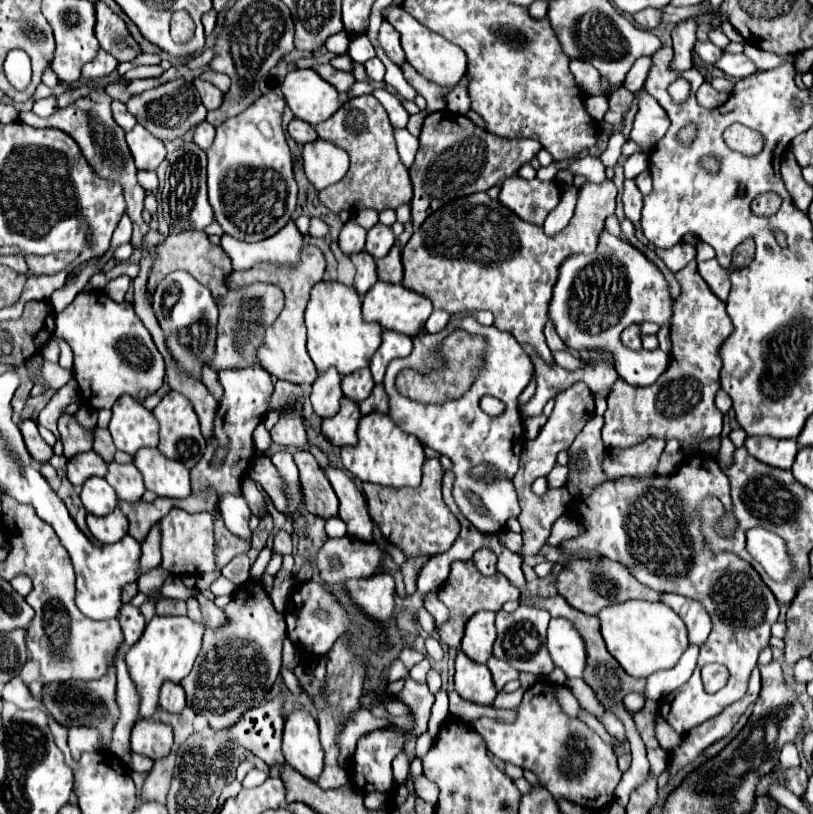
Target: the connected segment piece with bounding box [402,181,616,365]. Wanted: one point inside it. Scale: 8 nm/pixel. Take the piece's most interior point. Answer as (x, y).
(472, 254)

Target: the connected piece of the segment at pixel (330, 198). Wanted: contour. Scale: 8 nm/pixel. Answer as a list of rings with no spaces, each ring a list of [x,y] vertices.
[[[360,95],[344,101],[330,119],[316,125],[314,129],[320,135],[320,139],[336,147],[342,147],[350,155],[348,173],[338,183],[318,193],[318,199],[326,209],[334,213],[358,213],[362,209],[384,211],[396,209],[412,199],[410,175],[396,151],[394,129],[388,121],[386,109],[374,95]]]

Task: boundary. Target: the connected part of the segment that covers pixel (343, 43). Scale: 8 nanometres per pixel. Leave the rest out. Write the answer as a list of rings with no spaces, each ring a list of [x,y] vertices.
[[[340,31],[340,33],[332,35],[332,37],[326,41],[326,49],[328,49],[330,53],[334,53],[334,55],[344,55],[346,49],[348,49],[348,43],[350,43],[350,37],[348,37],[344,31]]]

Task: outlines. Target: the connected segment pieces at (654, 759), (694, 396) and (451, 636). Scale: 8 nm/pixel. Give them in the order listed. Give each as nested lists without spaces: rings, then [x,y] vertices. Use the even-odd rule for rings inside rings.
[[[646,749],[648,753],[648,761],[650,761],[650,769],[652,773],[658,777],[662,773],[662,769],[666,767],[666,751],[664,749]]]
[[[690,261],[676,273],[682,293],[672,303],[672,353],[666,373],[648,387],[634,387],[618,379],[608,395],[606,423],[601,437],[608,449],[634,447],[648,437],[678,439],[680,453],[690,455],[698,451],[702,441],[718,437],[722,433],[722,413],[714,405],[714,397],[720,389],[720,355],[718,349],[732,333],[732,323],[726,313],[726,303],[720,301],[696,269],[696,261]]]
[[[454,561],[447,580],[440,587],[440,601],[450,611],[448,621],[438,627],[440,641],[446,643],[448,647],[458,647],[464,635],[464,625],[476,611],[500,611],[506,601],[518,601],[518,599],[520,599],[520,591],[504,575],[484,577],[471,561]]]

